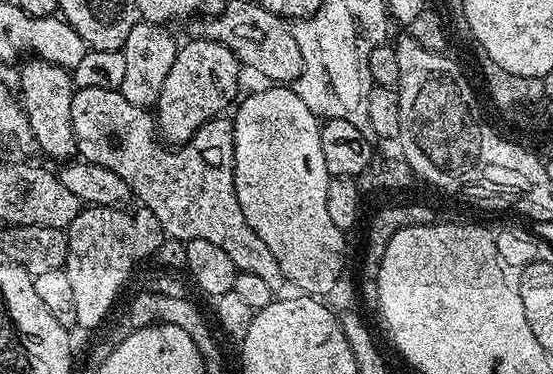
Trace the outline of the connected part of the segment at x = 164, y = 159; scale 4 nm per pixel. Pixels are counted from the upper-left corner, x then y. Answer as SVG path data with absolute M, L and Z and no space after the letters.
M80 88L72 98L72 130L76 134L78 156L85 163L99 164L112 174L120 174L120 178L130 187L131 193L138 196L137 203L147 208L160 222L163 233L179 242L203 240L212 242L212 246L220 246L228 258L232 258L235 269L248 274L256 274L267 286L281 289L284 277L280 270L280 262L272 255L272 250L248 226L248 218L244 218L244 210L240 210L240 202L236 198L236 146L234 145L234 125L229 119L215 118L208 120L198 128L198 133L181 146L167 146L156 138L156 120L147 109L132 106L128 98L124 98L118 90L92 90Z

